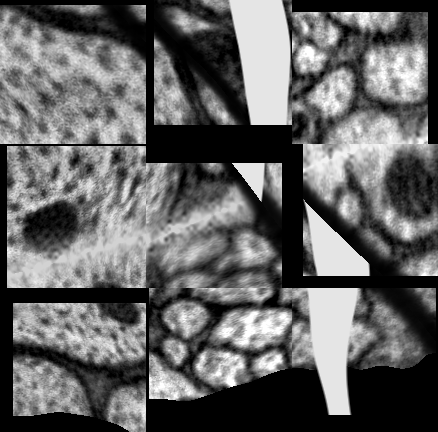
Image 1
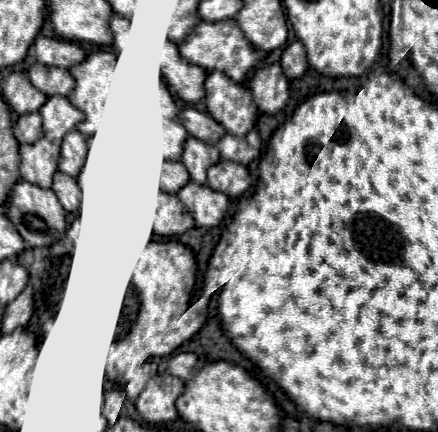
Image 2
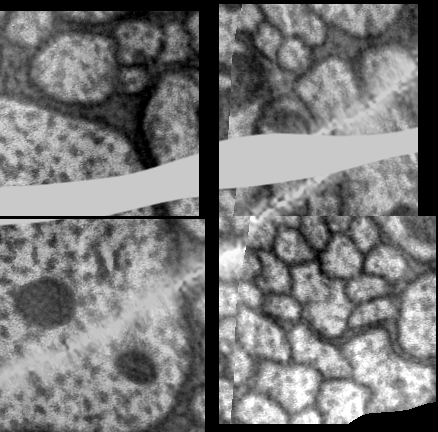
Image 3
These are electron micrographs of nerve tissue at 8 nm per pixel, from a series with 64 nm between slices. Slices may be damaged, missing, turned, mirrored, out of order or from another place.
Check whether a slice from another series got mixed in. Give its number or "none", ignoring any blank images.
none

